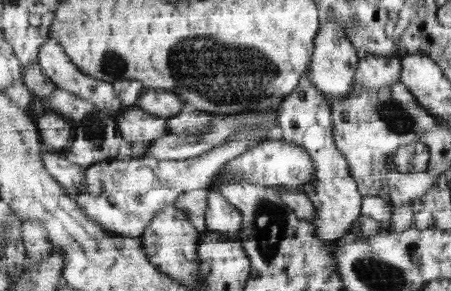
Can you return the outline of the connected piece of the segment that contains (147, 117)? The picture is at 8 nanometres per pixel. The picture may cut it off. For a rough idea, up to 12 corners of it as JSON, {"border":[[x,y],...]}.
{"border":[[143,108],[118,117],[122,136],[132,144],[169,133],[167,118]]}

